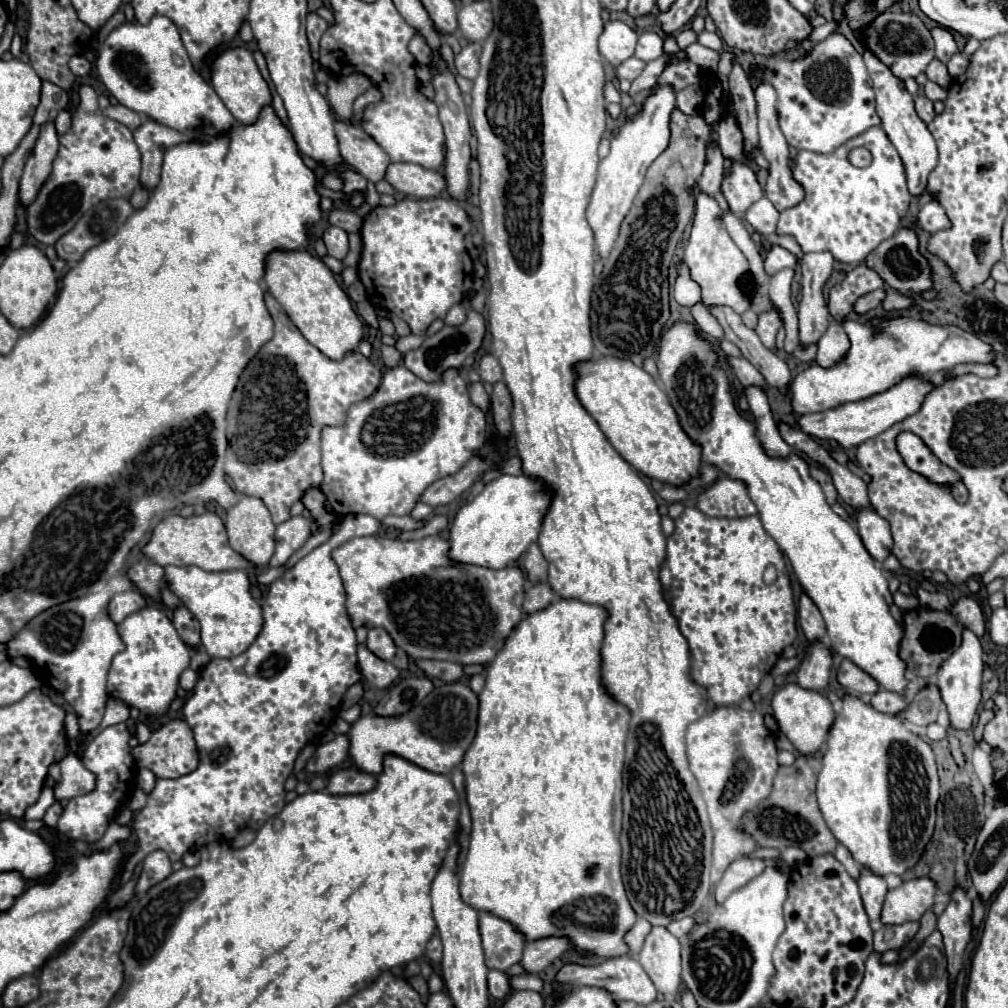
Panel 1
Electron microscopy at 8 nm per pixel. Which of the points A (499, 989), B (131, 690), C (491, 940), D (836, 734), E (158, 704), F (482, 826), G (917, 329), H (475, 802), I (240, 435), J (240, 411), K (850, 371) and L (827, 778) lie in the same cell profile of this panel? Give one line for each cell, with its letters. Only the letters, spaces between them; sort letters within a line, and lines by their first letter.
A
B E
C
D L
F H
G K
I J

